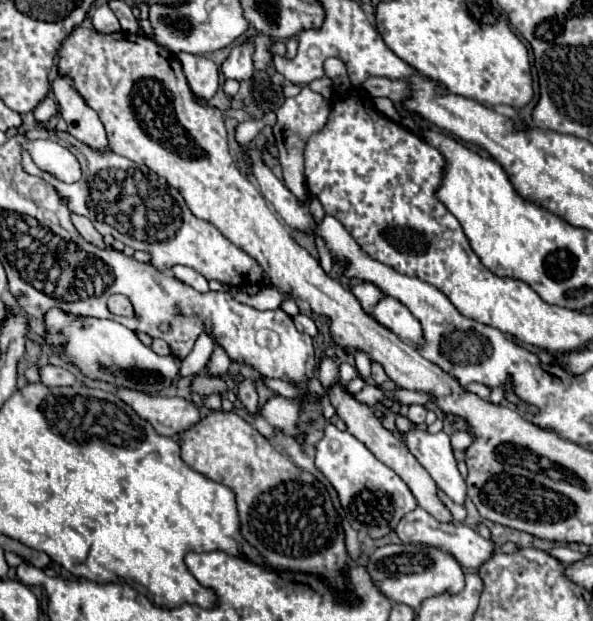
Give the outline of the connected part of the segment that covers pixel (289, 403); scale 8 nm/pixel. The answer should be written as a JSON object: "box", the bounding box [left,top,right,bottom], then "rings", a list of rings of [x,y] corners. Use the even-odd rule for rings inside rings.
{"box":[260,396,298,434],"rings":[[[274,396],[266,402],[266,406],[260,410],[260,414],[268,420],[270,426],[280,428],[288,434],[296,434],[296,420],[298,420],[298,404],[294,400]]]}

